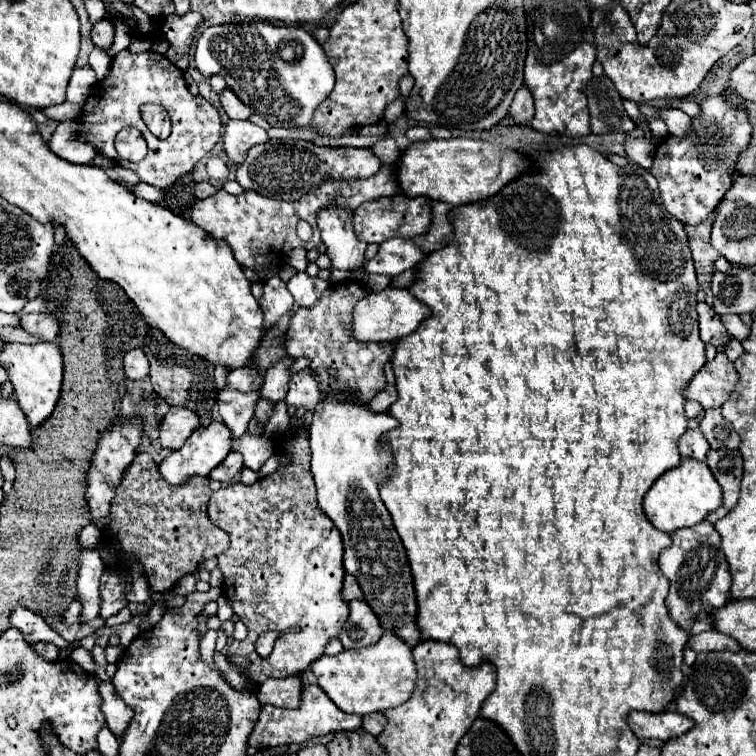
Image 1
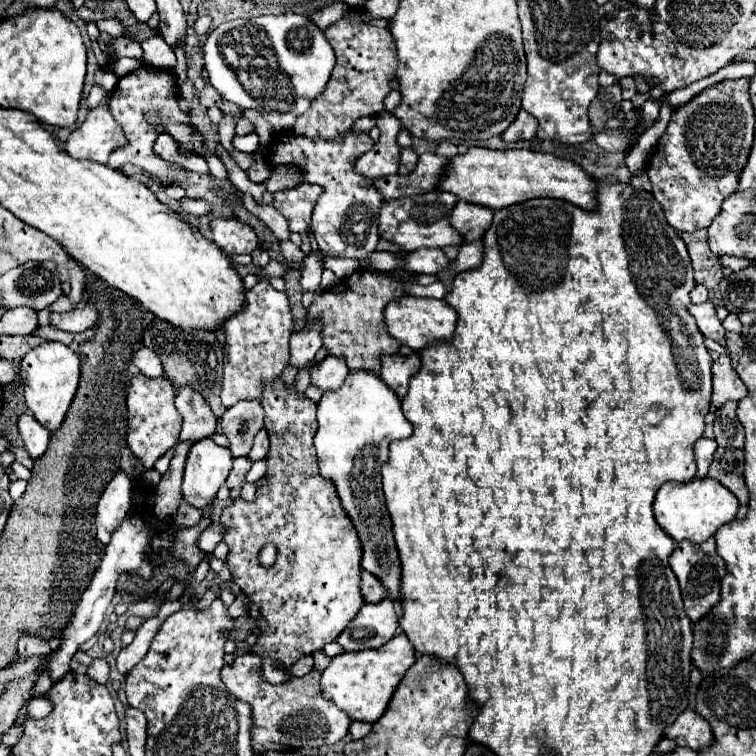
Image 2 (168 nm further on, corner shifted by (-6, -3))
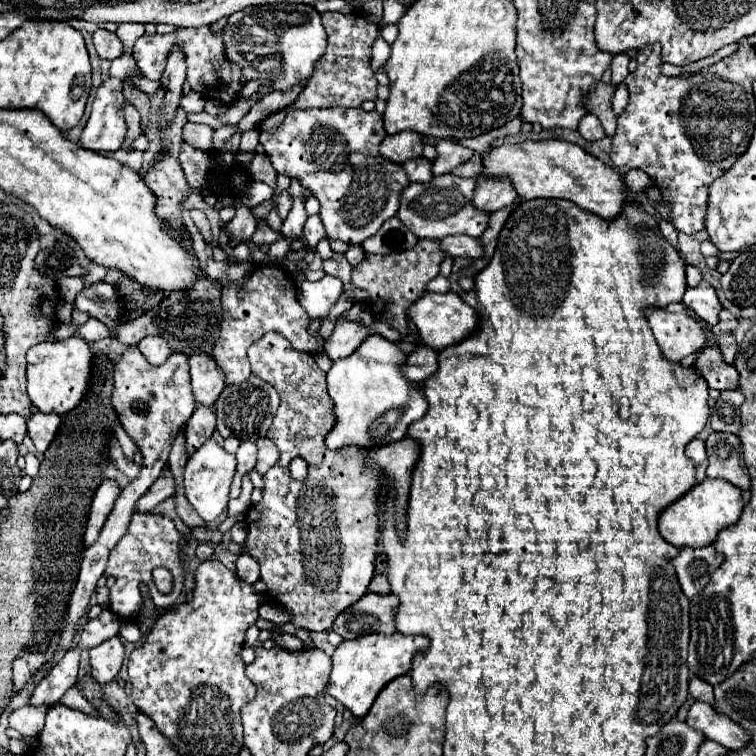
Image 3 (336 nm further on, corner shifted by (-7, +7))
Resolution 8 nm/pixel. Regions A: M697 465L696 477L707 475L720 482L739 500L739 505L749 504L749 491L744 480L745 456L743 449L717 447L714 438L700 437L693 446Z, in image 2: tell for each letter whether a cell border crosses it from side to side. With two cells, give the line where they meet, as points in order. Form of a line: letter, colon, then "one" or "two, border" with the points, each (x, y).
A: two, border (717, 447), (709, 463), (708, 474)

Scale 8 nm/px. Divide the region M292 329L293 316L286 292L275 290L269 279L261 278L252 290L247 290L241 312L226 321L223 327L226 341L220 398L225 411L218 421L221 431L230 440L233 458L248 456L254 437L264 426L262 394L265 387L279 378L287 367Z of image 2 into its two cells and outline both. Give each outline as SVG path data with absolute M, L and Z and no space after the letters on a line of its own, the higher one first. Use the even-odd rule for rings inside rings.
M260 278L252 290L247 290L241 312L223 327L226 341L220 398L225 409L244 400L261 402L265 387L287 367L292 329L293 316L286 292L275 290L269 279Z
M244 400L225 409L218 420L230 443L233 458L247 457L254 437L264 426L265 413L261 402Z

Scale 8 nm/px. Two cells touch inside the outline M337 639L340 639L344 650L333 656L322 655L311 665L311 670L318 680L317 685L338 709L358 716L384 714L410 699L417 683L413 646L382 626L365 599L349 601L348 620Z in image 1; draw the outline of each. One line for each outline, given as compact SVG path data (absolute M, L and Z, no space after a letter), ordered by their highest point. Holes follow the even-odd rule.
M365 599L349 601L349 616L338 635L344 650L361 649L377 643L386 631Z
M386 630L377 643L361 649L343 650L337 655L322 655L311 665L317 685L348 714L363 716L382 713L398 707L410 699L416 688L417 668L413 659L413 646Z

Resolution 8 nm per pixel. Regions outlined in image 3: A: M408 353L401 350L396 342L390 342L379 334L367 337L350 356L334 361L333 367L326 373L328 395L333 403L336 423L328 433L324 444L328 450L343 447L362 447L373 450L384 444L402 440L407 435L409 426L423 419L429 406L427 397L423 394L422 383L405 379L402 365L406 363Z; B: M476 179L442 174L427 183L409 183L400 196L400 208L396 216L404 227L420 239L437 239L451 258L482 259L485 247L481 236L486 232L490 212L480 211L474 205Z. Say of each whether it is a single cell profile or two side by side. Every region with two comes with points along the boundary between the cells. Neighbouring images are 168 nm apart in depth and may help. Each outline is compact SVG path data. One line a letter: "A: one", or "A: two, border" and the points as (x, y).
A: one
B: two, border (480, 237), (468, 234), (454, 234), (446, 235), (439, 240)

